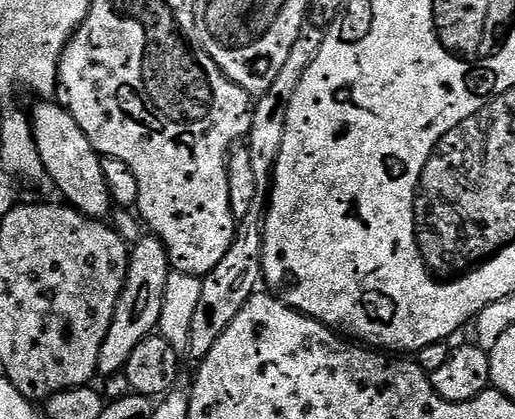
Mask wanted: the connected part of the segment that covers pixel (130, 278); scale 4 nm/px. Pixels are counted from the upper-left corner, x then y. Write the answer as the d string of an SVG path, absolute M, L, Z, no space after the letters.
M145 235L137 246L135 244L132 246L125 286L121 298L117 300L113 322L103 339L103 347L99 347L97 371L102 378L120 374L125 368L127 359L131 359L135 347L139 347L139 343L143 343L143 339L157 329L159 315L163 311L163 293L170 272L169 252L158 237Z

